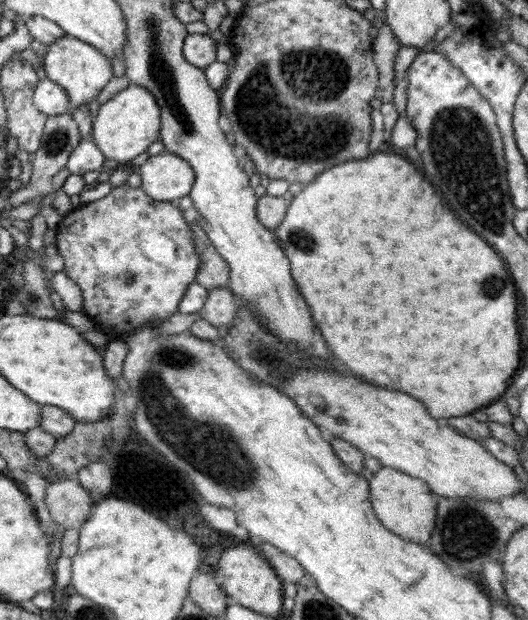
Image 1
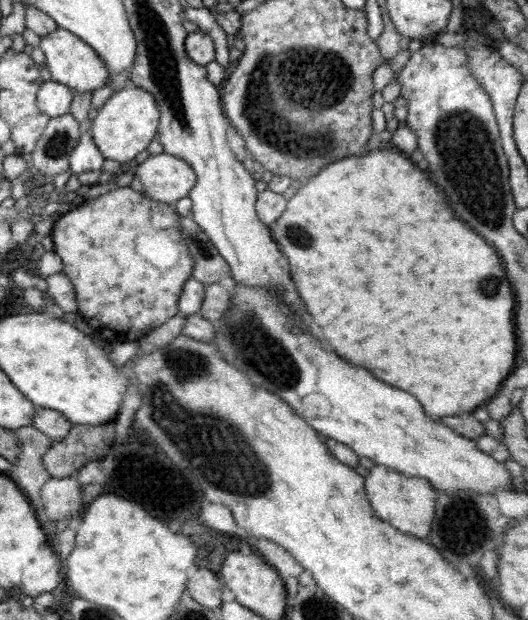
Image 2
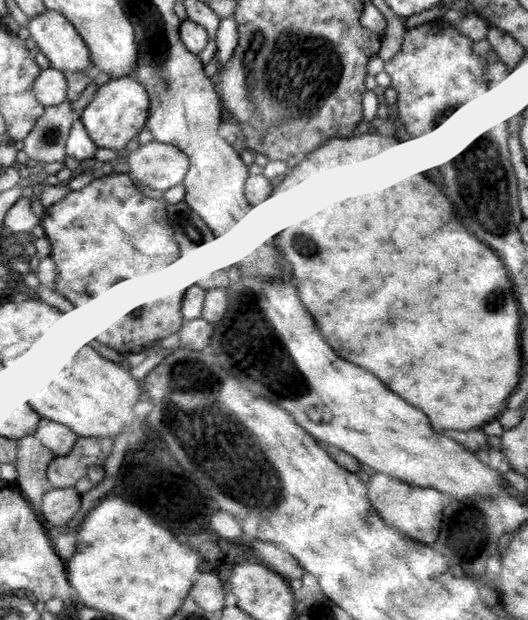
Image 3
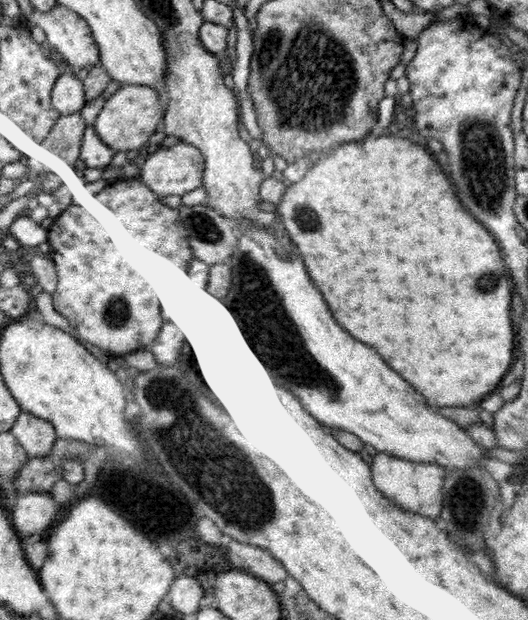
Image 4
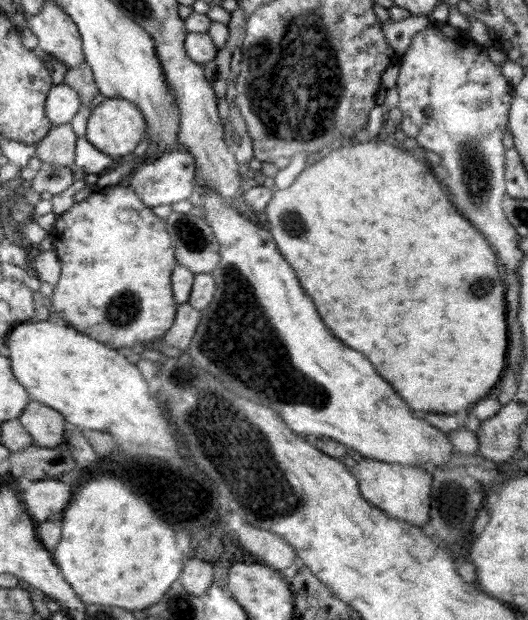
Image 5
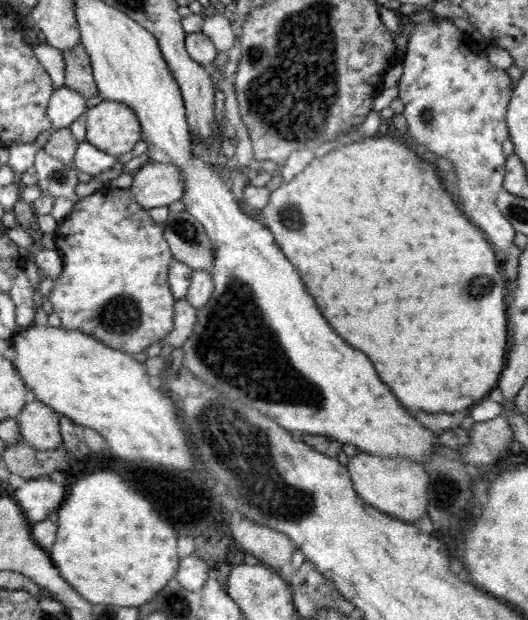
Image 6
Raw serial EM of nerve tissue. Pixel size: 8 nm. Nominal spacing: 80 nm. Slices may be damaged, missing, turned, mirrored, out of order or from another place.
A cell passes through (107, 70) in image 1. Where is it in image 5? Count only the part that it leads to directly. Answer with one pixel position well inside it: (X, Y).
(58, 35)

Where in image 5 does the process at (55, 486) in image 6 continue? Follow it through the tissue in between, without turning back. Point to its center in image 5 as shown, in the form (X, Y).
(46, 500)

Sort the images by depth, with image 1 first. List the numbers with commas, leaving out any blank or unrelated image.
1, 2, 3, 4, 5, 6

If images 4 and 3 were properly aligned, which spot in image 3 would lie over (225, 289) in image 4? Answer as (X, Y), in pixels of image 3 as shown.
(215, 311)

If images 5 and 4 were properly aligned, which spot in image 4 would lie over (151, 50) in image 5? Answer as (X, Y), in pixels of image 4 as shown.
(163, 39)

